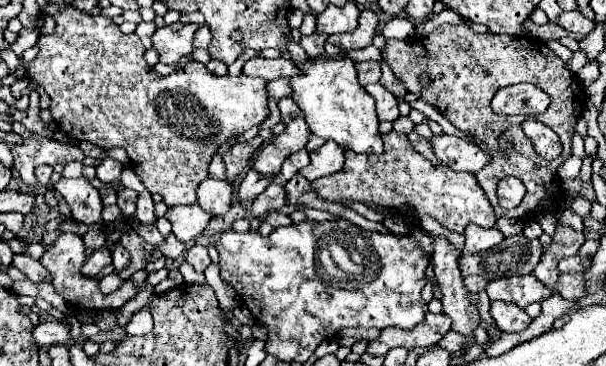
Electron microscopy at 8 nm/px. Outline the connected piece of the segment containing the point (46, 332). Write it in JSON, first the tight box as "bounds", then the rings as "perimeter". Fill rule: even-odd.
{"bounds":[33,321,71,347],"perimeter":[[[41,321],[33,327],[33,339],[39,347],[45,347],[45,345],[67,345],[71,341],[71,335],[69,335],[69,327],[63,323],[63,321]]]}

